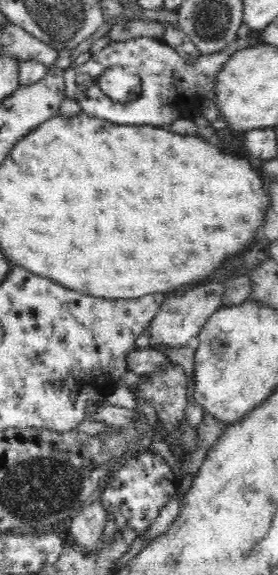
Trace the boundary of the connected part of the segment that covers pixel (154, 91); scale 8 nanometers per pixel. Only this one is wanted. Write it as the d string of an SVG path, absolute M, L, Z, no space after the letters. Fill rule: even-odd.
M251 31L244 37L239 37L233 41L227 48L220 53L200 54L194 61L184 59L173 47L170 47L163 39L150 37L136 37L123 41L110 41L110 43L95 54L91 55L91 59L81 65L74 65L73 68L65 69L66 82L66 98L74 99L82 108L82 112L95 118L103 118L118 125L152 125L157 128L168 127L178 119L194 119L194 115L200 113L201 103L216 103L218 97L217 77L225 68L230 58L241 49L246 49L259 42L260 34ZM111 67L124 67L128 74L136 74L140 77L141 93L138 99L132 101L114 102L108 95L104 94L102 88L98 85L98 78L104 71Z

